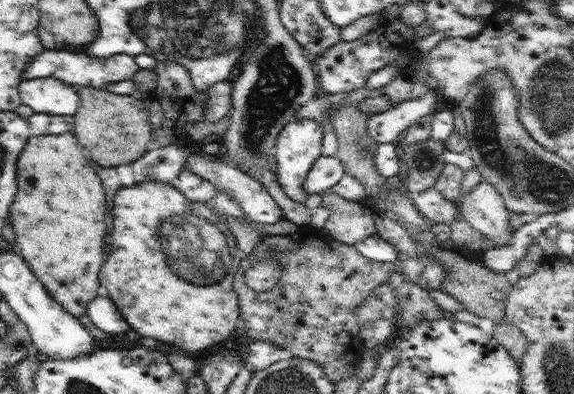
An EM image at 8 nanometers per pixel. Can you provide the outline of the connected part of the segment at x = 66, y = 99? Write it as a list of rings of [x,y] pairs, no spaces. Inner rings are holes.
[[[42,77],[22,81],[18,87],[21,104],[35,113],[75,116],[80,98],[74,87],[58,79]]]

